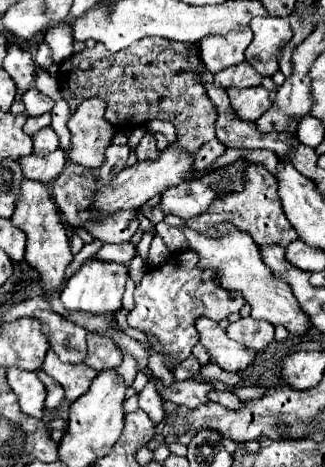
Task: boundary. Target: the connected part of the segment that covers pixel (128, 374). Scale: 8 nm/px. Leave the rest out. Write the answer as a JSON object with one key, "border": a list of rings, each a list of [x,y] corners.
{"border":[[[125,356],[123,362],[121,362],[121,366],[117,368],[117,374],[123,378],[125,386],[131,386],[133,380],[135,380],[135,374],[137,374],[137,370],[135,370],[135,360],[133,360],[131,356]]]}

